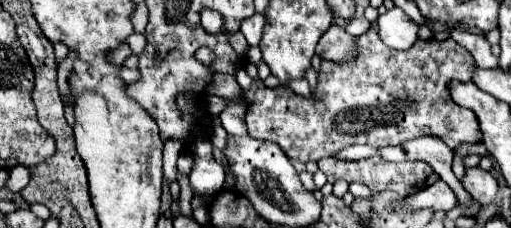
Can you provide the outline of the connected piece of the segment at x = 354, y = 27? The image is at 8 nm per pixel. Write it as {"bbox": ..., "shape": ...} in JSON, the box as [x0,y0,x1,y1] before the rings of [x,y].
{"bbox":[347,17,371,35],"shape":[[[355,17],[355,19],[351,19],[349,23],[347,23],[347,33],[351,33],[351,35],[363,35],[367,29],[371,27],[371,21],[367,21],[365,17]]]}

